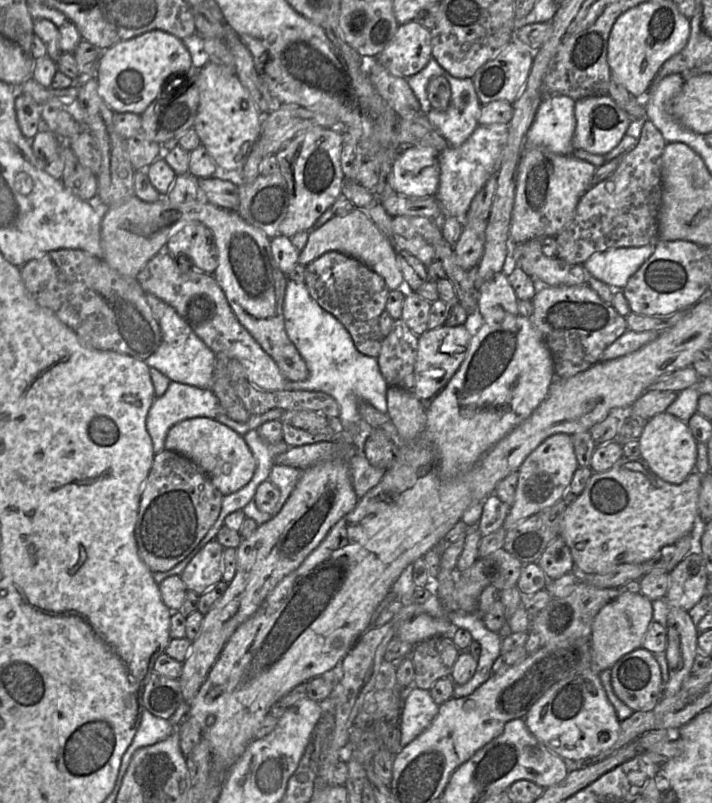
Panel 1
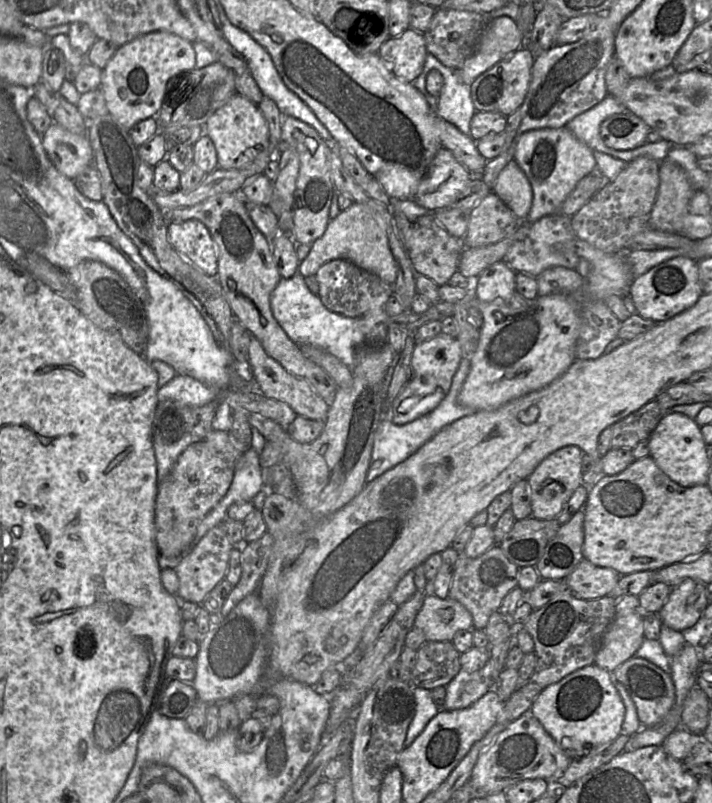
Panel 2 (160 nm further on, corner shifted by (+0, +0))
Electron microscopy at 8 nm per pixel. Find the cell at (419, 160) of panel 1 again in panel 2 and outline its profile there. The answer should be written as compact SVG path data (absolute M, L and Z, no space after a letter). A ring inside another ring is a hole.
M442 147L419 184L413 200L430 213L450 208L472 178L473 175L453 153Z

